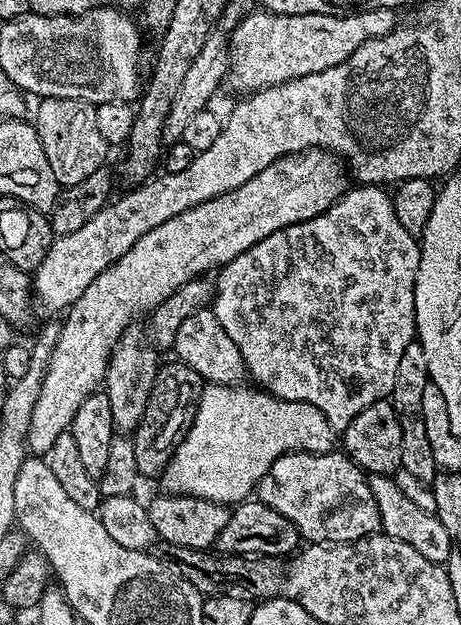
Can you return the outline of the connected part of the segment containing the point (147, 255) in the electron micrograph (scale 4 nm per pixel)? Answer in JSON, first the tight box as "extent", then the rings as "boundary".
{"extent":[27,149,349,456],"boundary":[[[322,149],[300,151],[298,155],[286,155],[273,161],[273,165],[249,177],[245,185],[229,193],[221,193],[221,197],[213,197],[196,207],[185,209],[185,213],[169,217],[169,221],[149,229],[149,233],[139,238],[129,249],[129,253],[125,253],[116,263],[102,271],[93,285],[89,285],[89,289],[85,289],[85,293],[77,297],[75,304],[66,308],[62,316],[64,319],[61,319],[57,345],[49,357],[49,365],[41,381],[37,405],[33,405],[31,428],[27,433],[30,450],[36,456],[46,456],[53,441],[57,441],[61,433],[69,430],[77,409],[81,409],[81,401],[100,390],[107,377],[107,363],[111,359],[111,352],[130,328],[127,326],[142,311],[154,311],[161,305],[161,301],[168,299],[181,285],[204,276],[211,269],[213,271],[223,267],[233,261],[233,257],[245,253],[245,249],[257,245],[257,241],[265,241],[269,233],[277,233],[277,229],[285,229],[289,225],[297,225],[325,213],[337,200],[343,198],[348,190],[347,183],[349,184],[349,175],[338,155]]]}

